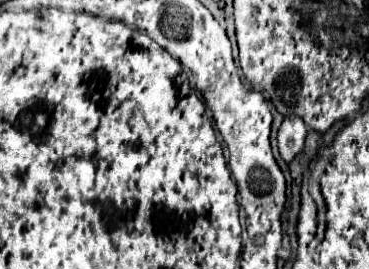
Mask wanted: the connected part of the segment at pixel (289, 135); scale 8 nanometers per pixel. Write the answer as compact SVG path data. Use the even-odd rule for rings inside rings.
M285 117L279 131L277 131L277 147L281 157L289 163L301 149L305 143L305 135L307 135L307 127L299 117Z

